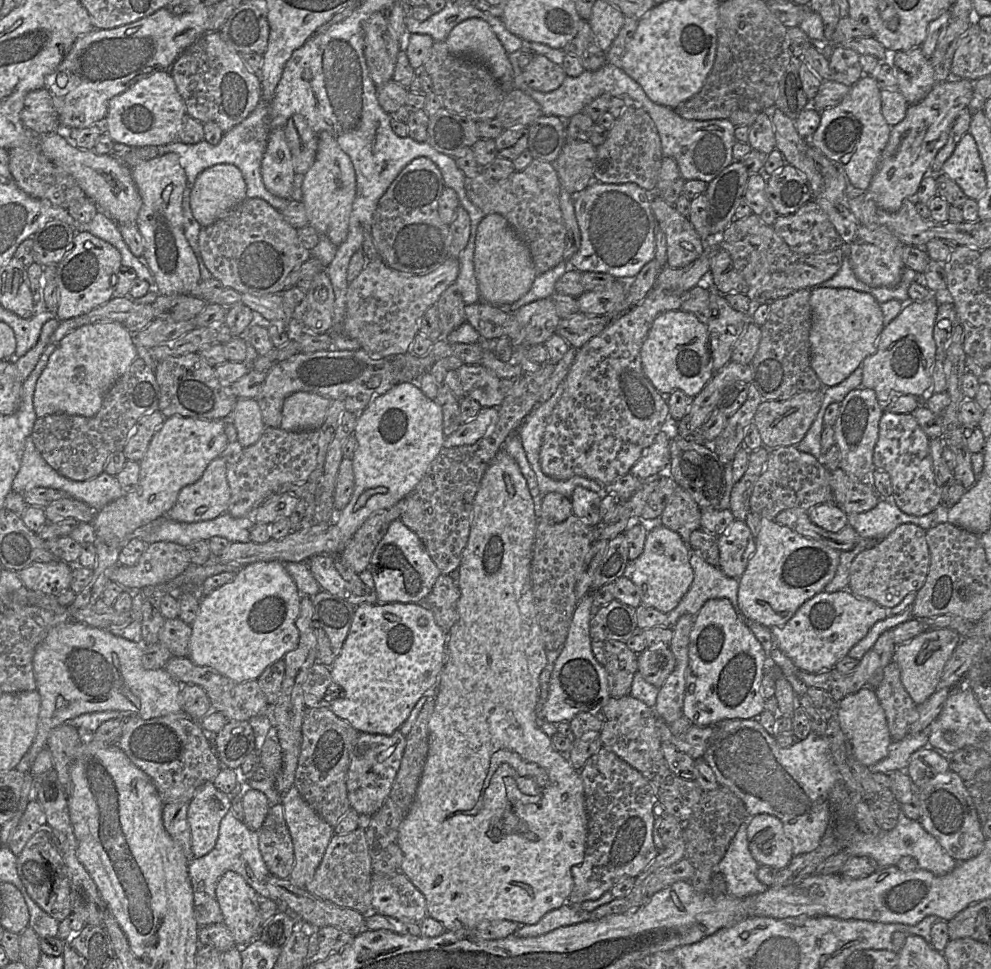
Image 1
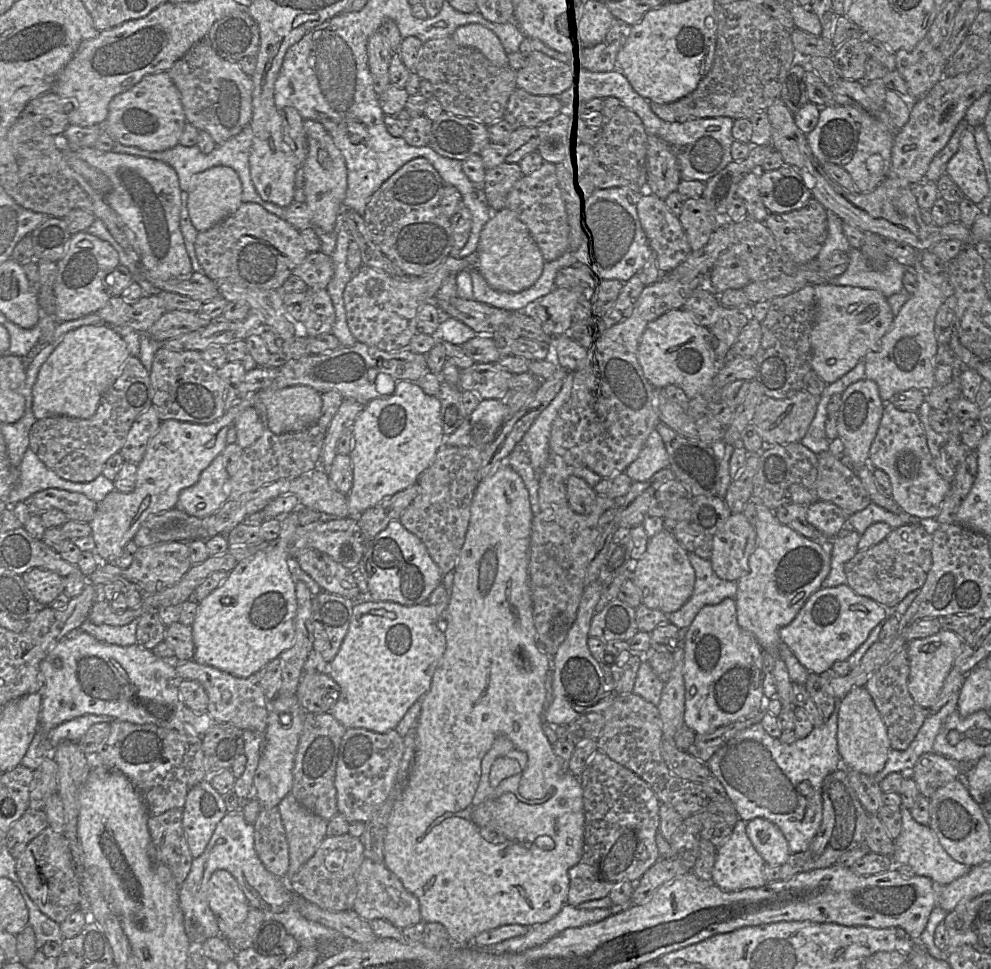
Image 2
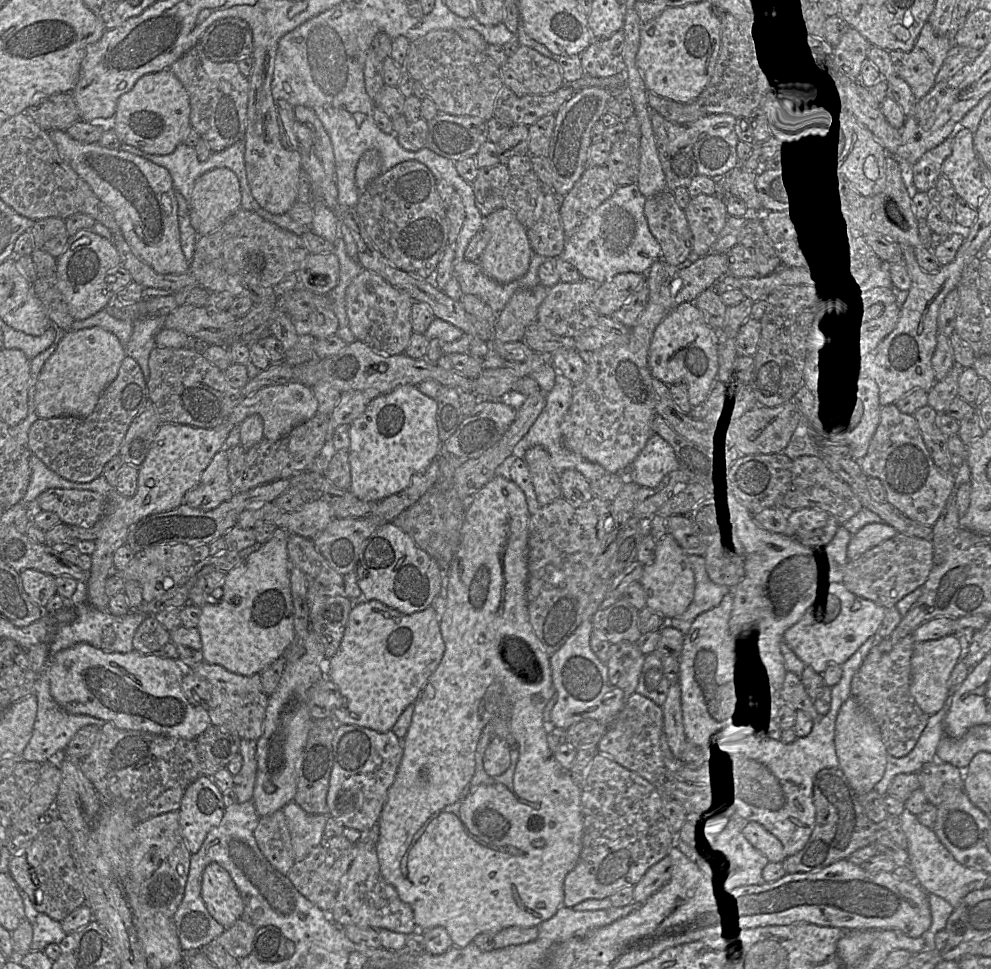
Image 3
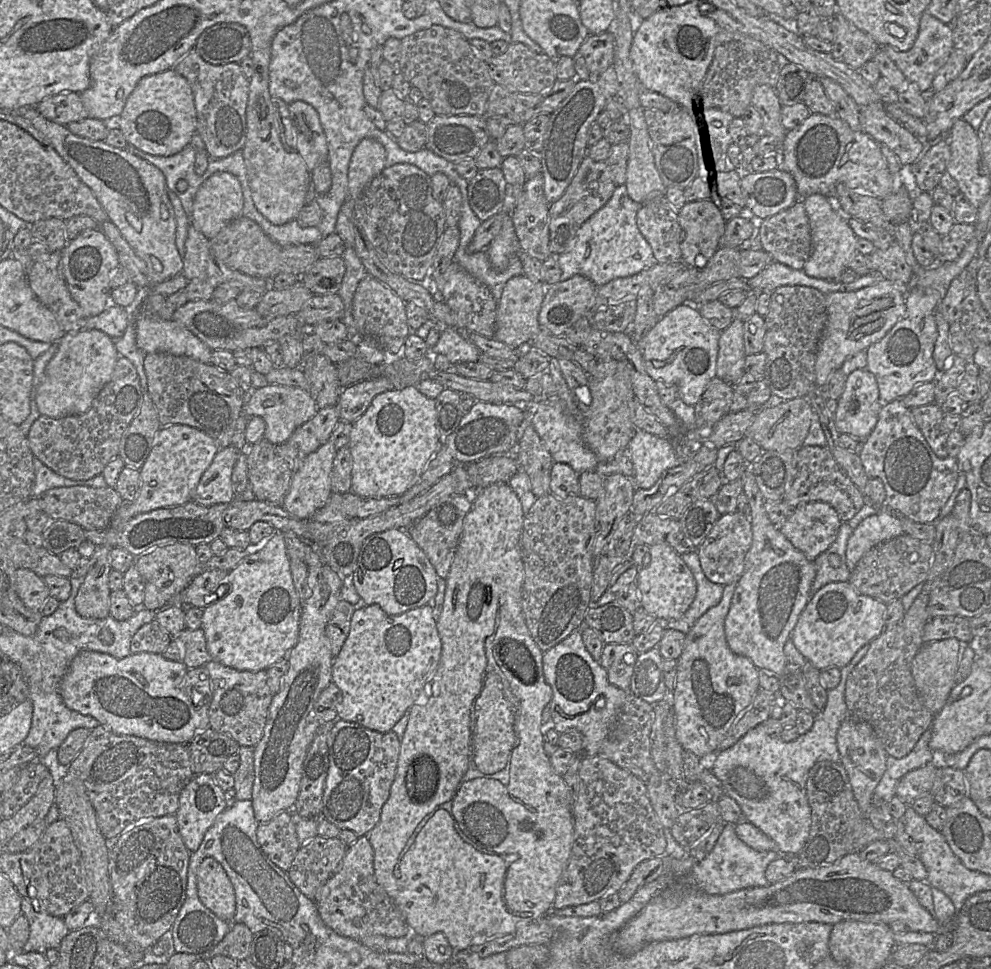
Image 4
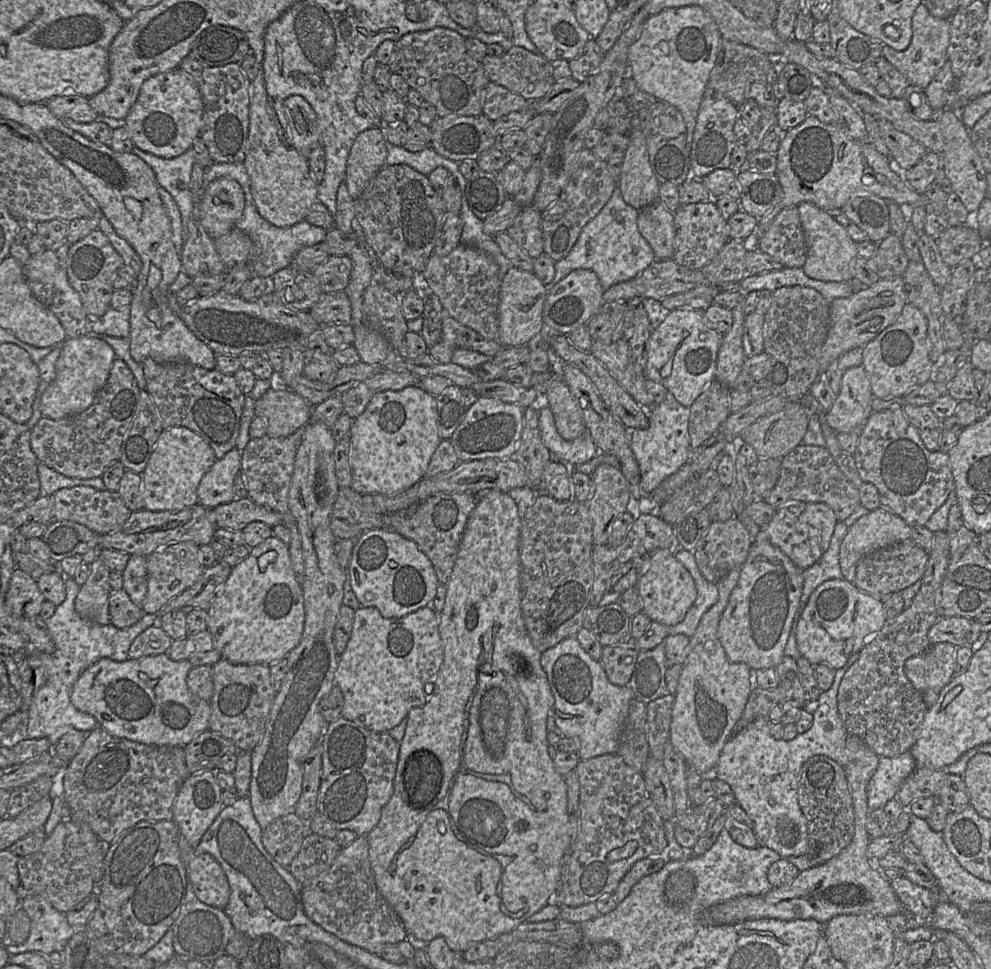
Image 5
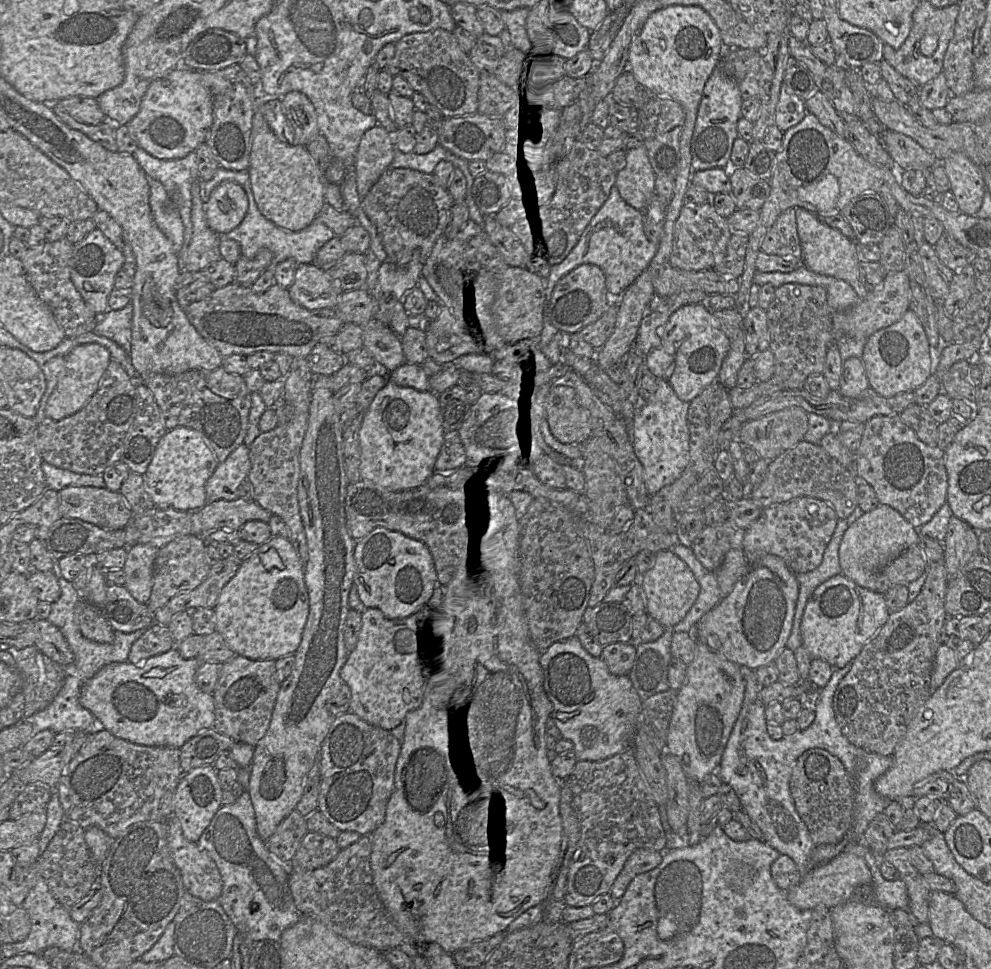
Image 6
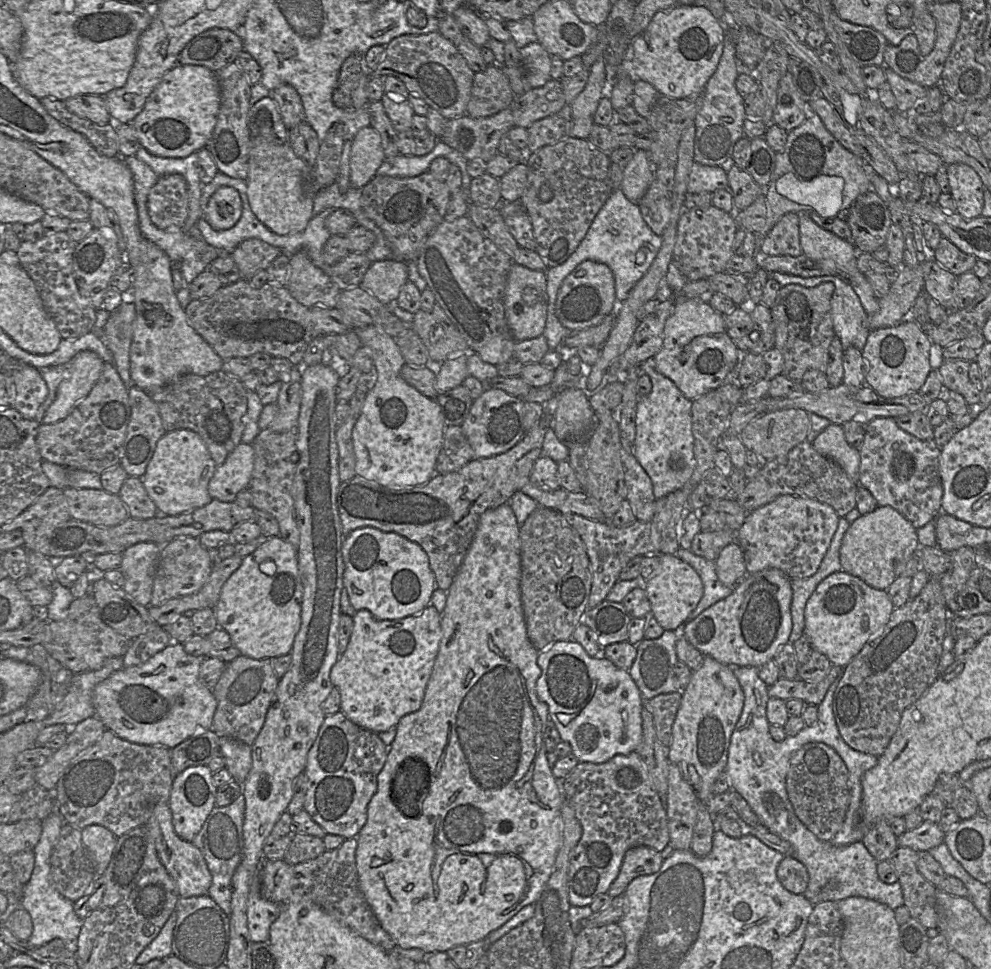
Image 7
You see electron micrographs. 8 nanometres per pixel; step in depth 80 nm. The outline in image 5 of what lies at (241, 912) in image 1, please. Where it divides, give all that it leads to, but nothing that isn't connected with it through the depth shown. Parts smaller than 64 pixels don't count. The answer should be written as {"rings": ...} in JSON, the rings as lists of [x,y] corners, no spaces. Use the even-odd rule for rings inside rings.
{"rings":[[[182,836],[179,846],[186,867],[187,881],[196,897],[207,905],[224,909],[229,901],[230,887],[220,864],[208,853],[195,855],[194,848]]]}

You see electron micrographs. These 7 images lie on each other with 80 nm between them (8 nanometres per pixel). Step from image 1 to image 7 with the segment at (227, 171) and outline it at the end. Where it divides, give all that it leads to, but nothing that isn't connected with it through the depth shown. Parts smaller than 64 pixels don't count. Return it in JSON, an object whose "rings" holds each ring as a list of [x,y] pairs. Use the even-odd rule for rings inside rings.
{"rings":[[[220,187],[210,198],[204,219],[220,229],[237,225],[243,218],[241,195],[233,187]]]}

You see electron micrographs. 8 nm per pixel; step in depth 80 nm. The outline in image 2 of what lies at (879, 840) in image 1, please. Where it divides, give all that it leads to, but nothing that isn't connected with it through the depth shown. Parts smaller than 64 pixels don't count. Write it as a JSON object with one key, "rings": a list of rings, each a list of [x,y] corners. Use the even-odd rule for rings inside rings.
{"rings":[[[900,806],[902,828],[900,835],[894,840],[895,851],[891,860],[894,865],[907,864],[912,867],[915,874],[924,876],[938,885],[947,885],[966,875],[970,868],[955,861],[942,847],[937,835],[928,826],[919,824],[911,815],[908,808]]]}

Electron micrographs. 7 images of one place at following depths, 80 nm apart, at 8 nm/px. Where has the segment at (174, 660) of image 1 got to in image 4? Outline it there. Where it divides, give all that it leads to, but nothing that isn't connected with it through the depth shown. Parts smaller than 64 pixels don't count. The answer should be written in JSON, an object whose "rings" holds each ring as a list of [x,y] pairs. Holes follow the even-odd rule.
{"rings":[[[211,660],[205,665],[212,683],[209,727],[232,737],[240,746],[255,747],[260,741],[274,694],[267,684],[266,670],[239,671]]]}

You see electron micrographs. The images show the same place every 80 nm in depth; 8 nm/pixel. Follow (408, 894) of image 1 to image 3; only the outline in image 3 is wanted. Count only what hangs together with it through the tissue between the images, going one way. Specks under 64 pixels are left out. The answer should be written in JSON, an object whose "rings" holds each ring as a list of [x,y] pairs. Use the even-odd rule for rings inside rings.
{"rings":[[[361,835],[360,841],[358,841],[354,844],[355,844],[355,856],[354,856],[354,859],[353,859],[350,867],[349,867],[349,870],[342,877],[342,879],[340,881],[338,893],[337,893],[337,896],[336,896],[335,905],[329,913],[331,920],[340,927],[344,927],[344,926],[347,926],[347,925],[354,925],[354,926],[357,926],[357,927],[360,927],[360,928],[366,928],[366,927],[370,927],[370,928],[374,928],[374,929],[384,928],[384,929],[388,929],[390,931],[402,933],[402,934],[405,934],[405,935],[415,931],[416,923],[415,923],[415,920],[414,920],[413,911],[412,911],[410,905],[406,904],[405,902],[403,902],[400,899],[396,889],[383,878],[383,876],[381,874],[381,871],[380,871],[380,864],[379,864],[376,848],[374,847],[374,845],[372,845],[371,843],[369,843],[367,841],[362,840],[362,835]]]}

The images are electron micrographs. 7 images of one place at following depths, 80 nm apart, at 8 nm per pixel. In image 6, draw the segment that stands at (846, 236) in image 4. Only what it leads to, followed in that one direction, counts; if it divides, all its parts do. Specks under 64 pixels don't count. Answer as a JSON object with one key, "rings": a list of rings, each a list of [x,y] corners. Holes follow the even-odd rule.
{"rings":[[[804,208],[796,209],[797,231],[802,248],[802,259],[804,266],[816,273],[832,276],[849,283],[860,299],[868,295],[868,291],[860,278],[860,256],[858,244],[851,241],[838,229],[832,228],[819,220],[817,216]]]}

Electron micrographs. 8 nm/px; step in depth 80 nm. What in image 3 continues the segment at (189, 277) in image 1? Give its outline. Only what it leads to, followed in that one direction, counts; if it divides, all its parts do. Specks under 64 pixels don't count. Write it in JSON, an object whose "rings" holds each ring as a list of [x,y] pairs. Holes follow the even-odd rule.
{"rings":[[[64,130],[47,131],[60,155],[90,186],[95,195],[112,211],[114,218],[133,252],[158,274],[182,274],[189,270],[180,244],[178,203],[174,195],[169,171],[145,158],[130,152],[109,149],[97,143],[83,143],[70,137]]]}

